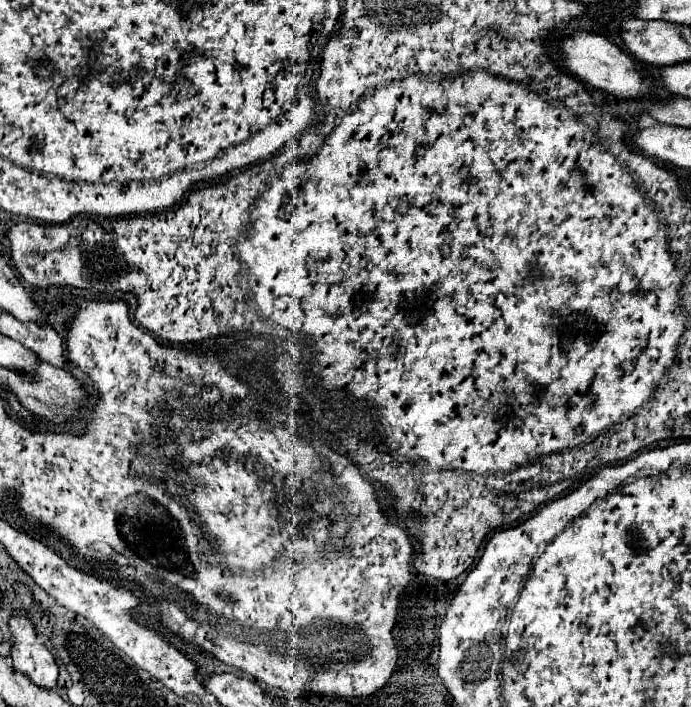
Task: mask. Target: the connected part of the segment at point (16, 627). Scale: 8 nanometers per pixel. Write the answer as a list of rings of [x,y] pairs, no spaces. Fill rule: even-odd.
[[[15,615],[9,619],[9,627],[13,633],[11,657],[15,671],[25,673],[37,687],[55,691],[59,675],[57,663],[53,655],[47,651],[47,647],[35,639],[35,629],[31,621],[27,617]]]

